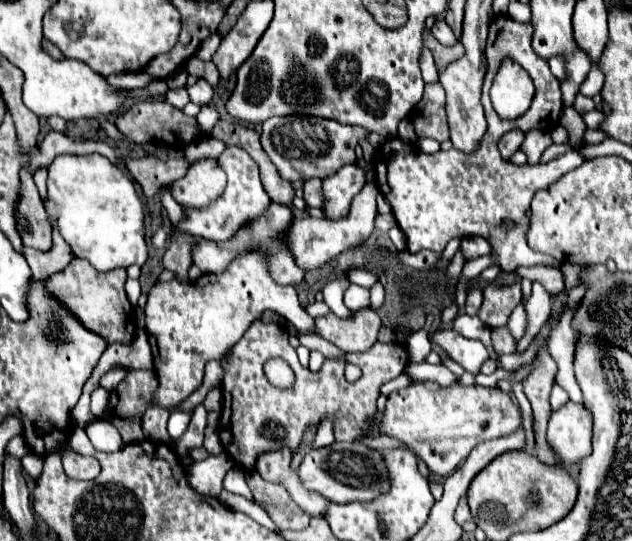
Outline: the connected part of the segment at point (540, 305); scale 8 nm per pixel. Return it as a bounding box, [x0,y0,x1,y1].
[516,284,551,353]

